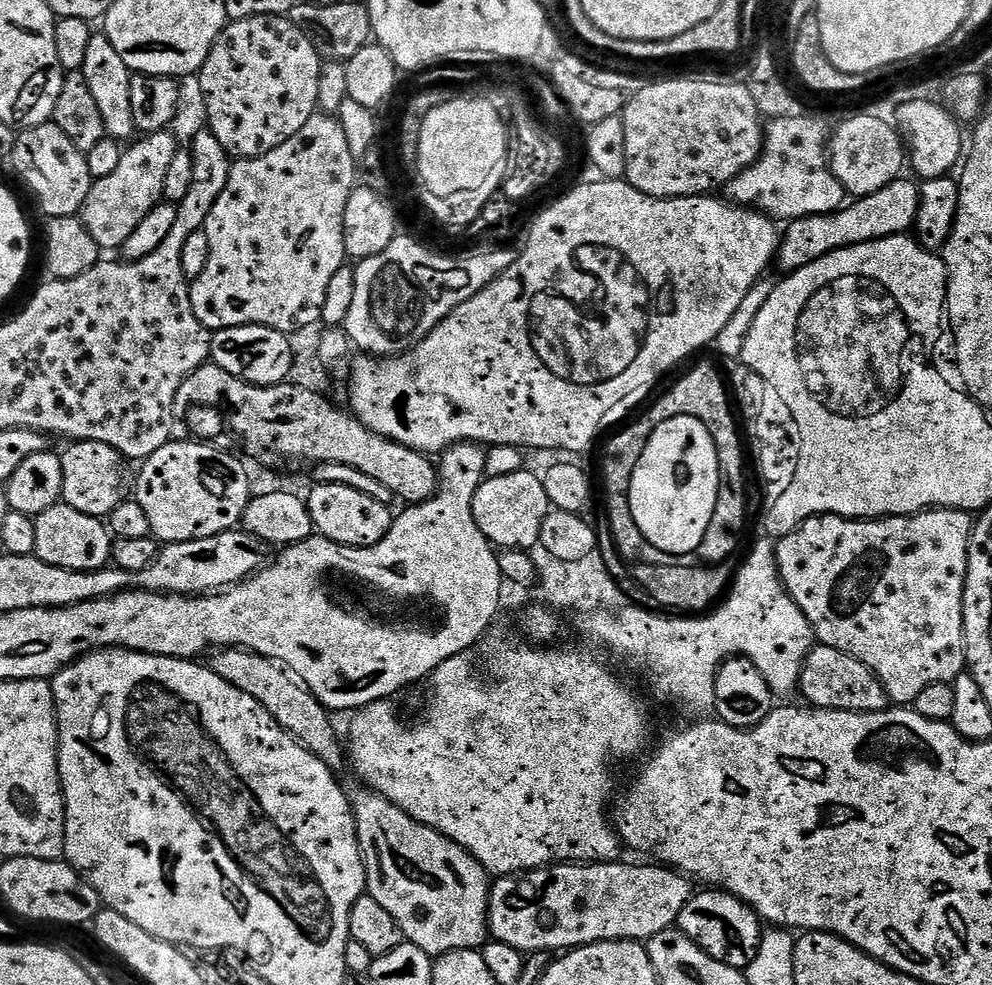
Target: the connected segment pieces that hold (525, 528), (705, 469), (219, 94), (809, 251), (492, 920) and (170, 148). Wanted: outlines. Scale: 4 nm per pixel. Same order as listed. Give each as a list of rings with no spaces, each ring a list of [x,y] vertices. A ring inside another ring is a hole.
[[[528,471],[485,479],[472,499],[474,518],[484,537],[497,549],[531,550],[539,545],[542,522],[548,517],[550,505],[543,479]]]
[[[683,416],[662,422],[662,426],[650,434],[650,442],[646,442],[646,450],[642,450],[642,458],[638,458],[638,467],[630,478],[630,514],[634,514],[634,522],[638,522],[638,530],[642,530],[645,545],[665,552],[668,558],[688,558],[684,556],[699,553],[710,518],[714,518],[714,506],[721,487],[720,455],[714,446],[714,438],[710,438],[710,430],[706,430],[698,418]]]
[[[255,16],[249,20],[233,20],[220,31],[206,62],[200,67],[200,96],[204,99],[207,127],[222,142],[229,157],[253,160],[282,146],[318,112],[318,78],[322,58],[314,50],[310,38],[302,34],[291,19],[282,16]]]
[[[901,178],[890,182],[890,186],[878,190],[878,194],[853,199],[831,216],[807,216],[791,221],[787,225],[788,232],[786,228],[780,242],[778,268],[780,264],[781,273],[794,273],[837,252],[839,248],[853,248],[856,244],[869,244],[875,240],[911,233],[916,227],[920,210],[920,184],[912,180]]]
[[[624,863],[553,864],[535,872],[497,879],[491,885],[488,897],[488,930],[491,939],[525,954],[564,954],[569,950],[587,948],[590,944],[602,944],[605,940],[647,942],[669,931],[679,921],[684,907],[692,901],[693,881],[663,866],[635,868],[632,864]]]
[[[171,131],[149,132],[140,141],[137,139],[131,146],[124,148],[118,170],[114,170],[110,178],[93,183],[82,209],[82,219],[90,238],[94,238],[100,249],[123,249],[130,234],[134,234],[141,222],[164,200],[166,170],[178,150],[172,135]]]

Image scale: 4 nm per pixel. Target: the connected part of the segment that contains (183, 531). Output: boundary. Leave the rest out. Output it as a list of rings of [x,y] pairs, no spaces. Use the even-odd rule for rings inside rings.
[[[169,442],[143,461],[140,477],[134,480],[134,499],[150,522],[152,536],[167,546],[209,540],[233,531],[254,496],[243,462],[228,452],[219,452],[211,443],[176,443]]]

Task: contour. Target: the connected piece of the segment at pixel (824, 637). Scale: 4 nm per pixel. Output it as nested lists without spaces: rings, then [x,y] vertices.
[[[934,508],[919,512],[917,516],[890,516],[878,520],[846,520],[842,516],[812,516],[793,530],[789,536],[779,537],[775,545],[776,565],[784,589],[806,614],[815,639],[834,650],[842,650],[858,662],[862,662],[882,682],[889,701],[896,706],[912,706],[920,694],[935,684],[951,685],[965,671],[964,658],[964,587],[968,573],[968,547],[972,541],[974,520],[967,512],[955,512],[952,508]]]

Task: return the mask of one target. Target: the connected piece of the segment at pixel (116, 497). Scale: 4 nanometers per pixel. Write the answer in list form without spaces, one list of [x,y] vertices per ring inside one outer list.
[[[86,438],[73,443],[68,453],[60,456],[62,462],[62,486],[64,487],[63,503],[67,507],[78,510],[87,516],[99,516],[106,518],[118,505],[124,503],[130,492],[130,476],[128,480],[129,461],[124,455],[102,442],[90,442]]]

